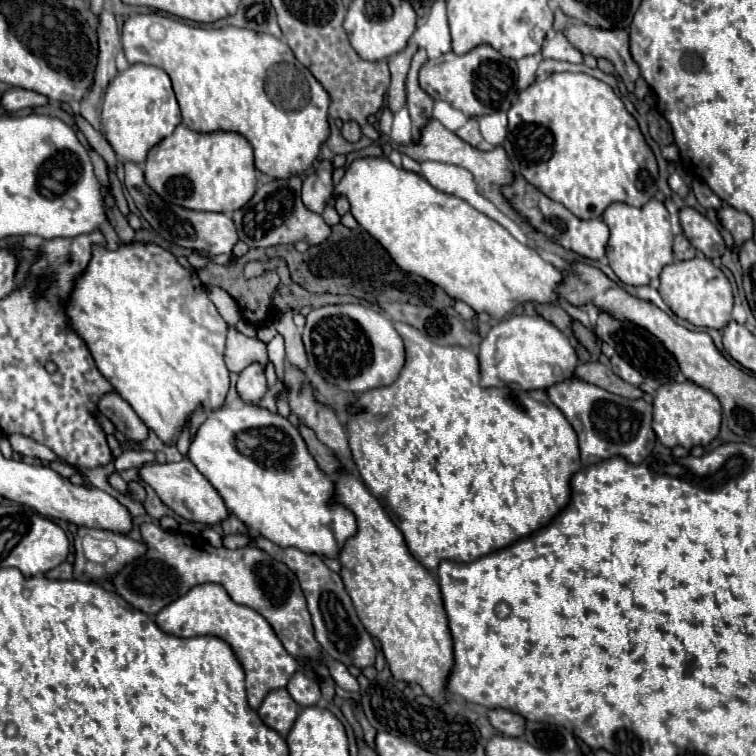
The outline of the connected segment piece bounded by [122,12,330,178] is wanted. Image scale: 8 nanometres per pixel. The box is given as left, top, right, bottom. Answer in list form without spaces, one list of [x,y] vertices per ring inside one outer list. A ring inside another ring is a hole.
[[[156,12],[132,14],[122,26],[122,46],[130,64],[150,64],[162,68],[170,80],[182,110],[182,120],[196,132],[230,130],[246,136],[254,148],[256,168],[272,178],[288,178],[308,170],[328,138],[330,96],[320,82],[294,58],[286,42],[236,26],[200,24]]]

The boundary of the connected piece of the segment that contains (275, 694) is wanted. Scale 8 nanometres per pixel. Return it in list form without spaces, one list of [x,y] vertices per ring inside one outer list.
[[[282,688],[282,690],[272,690],[264,698],[262,706],[258,708],[258,716],[268,728],[276,730],[282,738],[286,738],[286,734],[290,732],[290,728],[298,716],[298,710],[300,708],[292,700],[288,690]]]

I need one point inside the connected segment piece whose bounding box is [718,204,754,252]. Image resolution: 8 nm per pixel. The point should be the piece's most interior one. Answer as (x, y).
(739, 224)

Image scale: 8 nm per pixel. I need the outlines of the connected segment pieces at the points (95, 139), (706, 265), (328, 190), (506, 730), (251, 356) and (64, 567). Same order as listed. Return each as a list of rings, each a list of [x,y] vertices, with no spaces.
[[[80,115],[76,116],[76,126],[80,128],[84,134],[88,134],[86,140],[90,142],[90,146],[108,162],[110,168],[116,170],[116,154],[114,154],[114,150],[110,148],[110,144],[106,142],[106,138],[104,138],[100,132],[96,132],[96,130]]]
[[[692,258],[684,262],[674,262],[664,266],[660,274],[660,288],[658,288],[662,300],[668,304],[668,308],[682,320],[698,326],[698,328],[724,328],[732,320],[732,306],[734,306],[734,294],[730,280],[726,274],[714,266],[708,258]]]
[[[328,160],[320,162],[318,168],[308,174],[302,182],[302,202],[308,210],[322,214],[326,200],[332,196],[332,166]]]
[[[490,710],[490,724],[500,730],[506,736],[514,736],[514,738],[522,738],[524,736],[524,724],[526,720],[510,710]]]
[[[230,328],[224,360],[226,360],[226,366],[230,372],[240,374],[248,364],[260,364],[262,368],[266,368],[268,350],[266,350],[264,342],[260,342],[256,338],[248,338],[248,336],[236,332],[234,328]]]
[[[64,562],[64,564],[60,564],[60,566],[56,566],[54,570],[50,570],[46,576],[48,578],[52,578],[52,580],[70,580],[72,578],[72,564],[68,564],[68,562]]]

